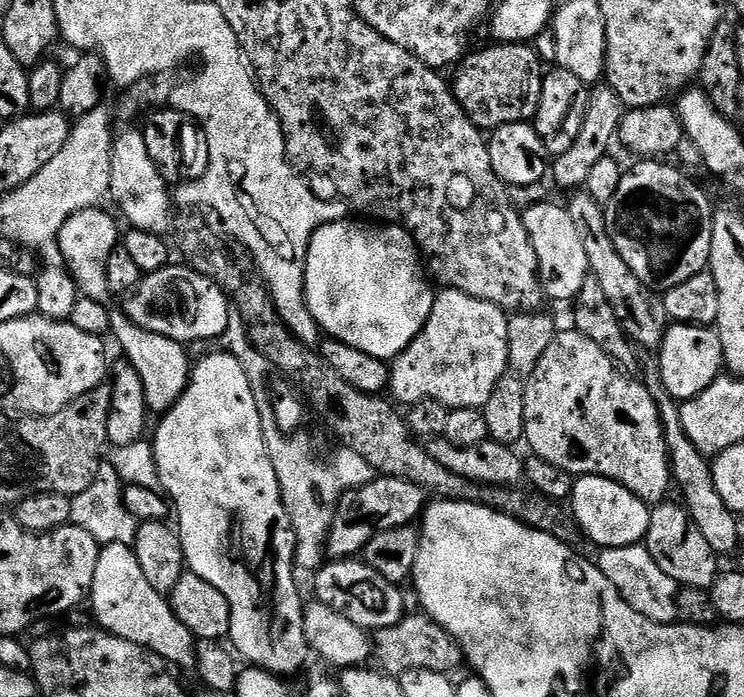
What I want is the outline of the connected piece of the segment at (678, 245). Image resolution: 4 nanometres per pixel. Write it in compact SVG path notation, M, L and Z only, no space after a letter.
M644 158L625 171L614 198L604 208L606 230L614 250L648 288L658 293L682 286L686 278L708 268L714 204L679 167Z

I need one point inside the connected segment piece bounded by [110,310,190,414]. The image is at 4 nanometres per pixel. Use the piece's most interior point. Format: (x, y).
(163, 364)

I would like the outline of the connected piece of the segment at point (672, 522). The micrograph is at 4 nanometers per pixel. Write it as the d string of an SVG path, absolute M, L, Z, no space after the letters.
M661 502L651 509L649 532L646 539L647 548L654 562L658 562L659 568L664 573L670 574L670 578L674 578L676 585L685 588L711 589L718 575L716 552L710 550L710 545L702 535L702 530L694 526L687 508L679 503L676 503L677 505L668 503Z

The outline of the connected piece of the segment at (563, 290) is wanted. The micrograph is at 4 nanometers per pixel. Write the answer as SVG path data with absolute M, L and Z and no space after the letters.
M553 202L535 204L523 209L522 219L526 234L530 238L530 246L534 246L534 254L538 260L540 286L545 297L551 300L575 301L580 295L582 286L590 278L586 250L582 246L582 238L574 230L574 222L570 222L567 207L560 208Z

